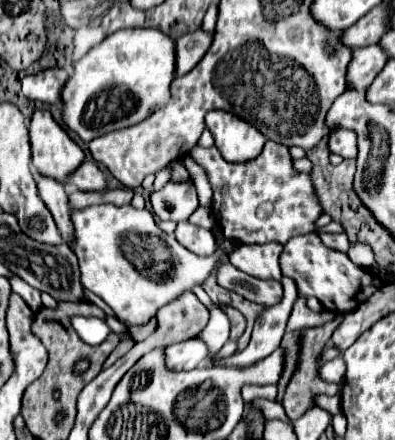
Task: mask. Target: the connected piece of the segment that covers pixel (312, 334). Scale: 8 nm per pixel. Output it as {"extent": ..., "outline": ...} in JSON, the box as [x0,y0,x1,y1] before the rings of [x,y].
{"extent":[283,315,341,421],"outline":[[[337,315],[335,321],[331,323],[325,323],[323,327],[315,327],[315,329],[303,329],[301,331],[301,349],[299,349],[299,363],[297,363],[297,371],[293,373],[289,385],[287,385],[287,391],[285,391],[285,397],[283,397],[283,407],[289,415],[291,421],[299,419],[307,409],[315,407],[315,397],[317,395],[337,395],[339,387],[337,383],[325,383],[323,379],[319,379],[319,355],[323,351],[323,343],[329,339],[329,335],[335,331],[337,323],[341,323],[341,315]]]}

